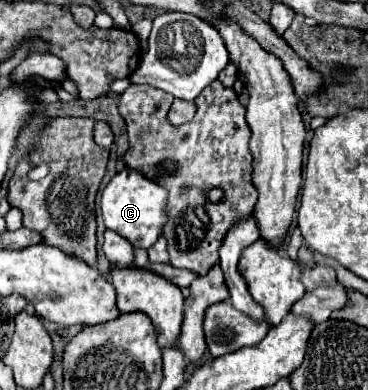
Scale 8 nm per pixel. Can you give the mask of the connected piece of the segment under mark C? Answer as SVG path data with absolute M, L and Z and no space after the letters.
M125 166L109 180L103 196L105 198L101 198L101 210L103 210L105 226L109 230L115 230L123 238L127 238L133 246L149 248L151 244L155 244L155 240L161 236L163 222L167 220L165 216L167 192L159 184L153 184L137 170L131 170Z

